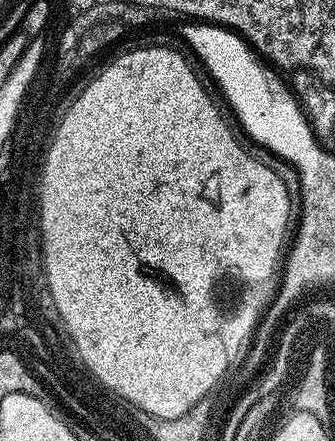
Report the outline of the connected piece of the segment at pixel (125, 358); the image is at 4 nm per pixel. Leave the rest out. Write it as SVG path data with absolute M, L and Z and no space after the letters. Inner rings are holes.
M140 45L139 50L127 50L124 54L119 54L107 67L100 69L99 80L95 82L95 87L91 92L86 93L84 99L74 100L75 109L70 109L71 114L67 114L65 118L66 124L62 128L57 128L58 135L52 140L52 146L48 150L47 167L48 179L46 180L46 208L45 208L45 228L47 230L47 270L49 276L53 279L53 288L55 289L55 302L58 310L63 310L63 319L65 325L71 326L71 335L73 341L79 342L79 350L82 358L87 358L88 364L104 377L104 381L109 383L115 390L119 390L120 396L125 396L135 408L142 411L143 414L152 414L154 418L164 418L165 420L173 420L177 416L185 416L185 412L189 412L189 408L193 408L198 402L204 401L208 396L207 393L218 384L223 373L227 370L227 365L231 362L231 349L238 342L244 344L250 343L255 336L255 328L259 324L259 319L267 312L268 306L275 299L275 291L279 288L279 277L281 274L281 259L285 254L285 242L283 246L283 237L287 234L287 221L293 218L293 194L287 191L287 186L283 183L283 178L271 166L266 166L263 162L258 162L245 147L239 143L240 135L231 131L229 123L223 119L223 114L219 111L219 106L214 102L212 91L201 88L201 84L197 82L197 77L193 74L188 59L182 54L171 51L167 47L147 47ZM225 270L233 270L238 277L245 283L242 286L241 304L233 311L228 318L218 318L212 315L210 307L210 282L213 281L212 276L217 272Z

